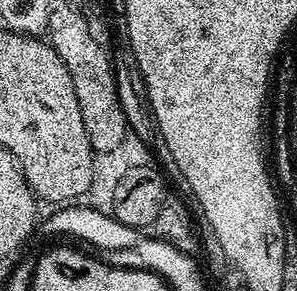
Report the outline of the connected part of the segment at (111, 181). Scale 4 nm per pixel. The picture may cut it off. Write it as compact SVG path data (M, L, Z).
M117 81L117 85L114 85L114 90L120 114L123 116L123 136L122 139L119 139L119 143L115 147L109 147L106 150L103 150L101 147L96 147L95 161L92 164L95 168L96 179L91 185L91 197L88 200L88 204L97 209L98 212L113 216L116 219L119 216L118 211L116 211L116 192L119 190L120 184L123 184L131 172L137 170L152 171L158 175L158 180L162 184L163 196L160 199L158 212L156 212L156 216L150 222L130 224L129 229L133 233L137 233L140 238L157 240L159 239L157 221L159 220L160 212L170 211L173 206L176 206L183 208L183 212L186 212L187 223L190 223L190 231L193 236L192 240L199 246L201 251L207 248L207 239L203 239L203 228L197 225L197 219L203 219L203 223L207 223L207 231L211 231L211 235L215 235L215 243L220 243L221 238L216 231L216 227L212 225L211 218L206 216L206 205L203 204L202 199L199 199L198 194L194 192L195 182L191 179L187 180L187 191L192 191L191 199L197 201L199 211L191 209L191 203L187 203L187 195L183 195L183 191L179 191L177 184L173 182L171 167L167 167L167 163L161 165L161 161L157 157L159 151L155 151L155 147L151 147L151 143L147 143L147 139L143 139L143 135L139 135L139 131L135 131L135 123L130 123L131 115L127 115L127 107L123 107L123 91L119 91L119 81Z

